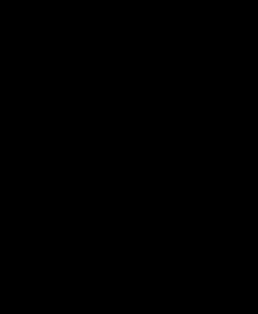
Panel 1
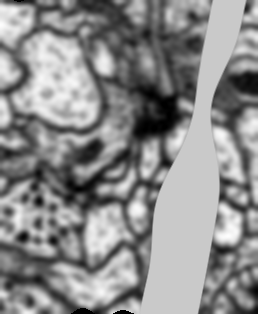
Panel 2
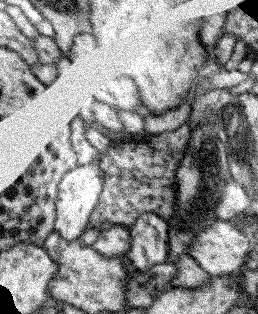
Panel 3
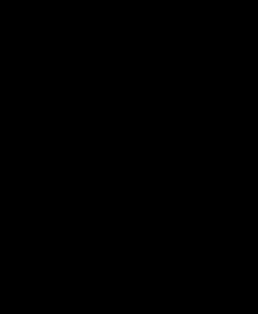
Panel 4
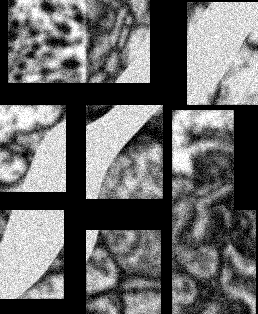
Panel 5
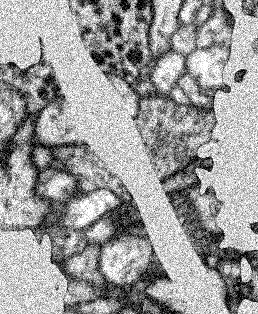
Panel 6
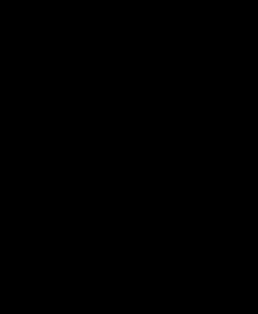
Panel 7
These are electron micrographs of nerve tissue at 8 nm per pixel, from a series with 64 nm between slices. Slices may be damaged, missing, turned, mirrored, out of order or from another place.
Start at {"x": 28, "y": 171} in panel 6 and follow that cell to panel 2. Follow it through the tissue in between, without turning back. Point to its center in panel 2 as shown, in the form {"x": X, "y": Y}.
{"x": 119, "y": 275}

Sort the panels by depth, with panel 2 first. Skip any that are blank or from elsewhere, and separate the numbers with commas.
2, 5, 3, 6

